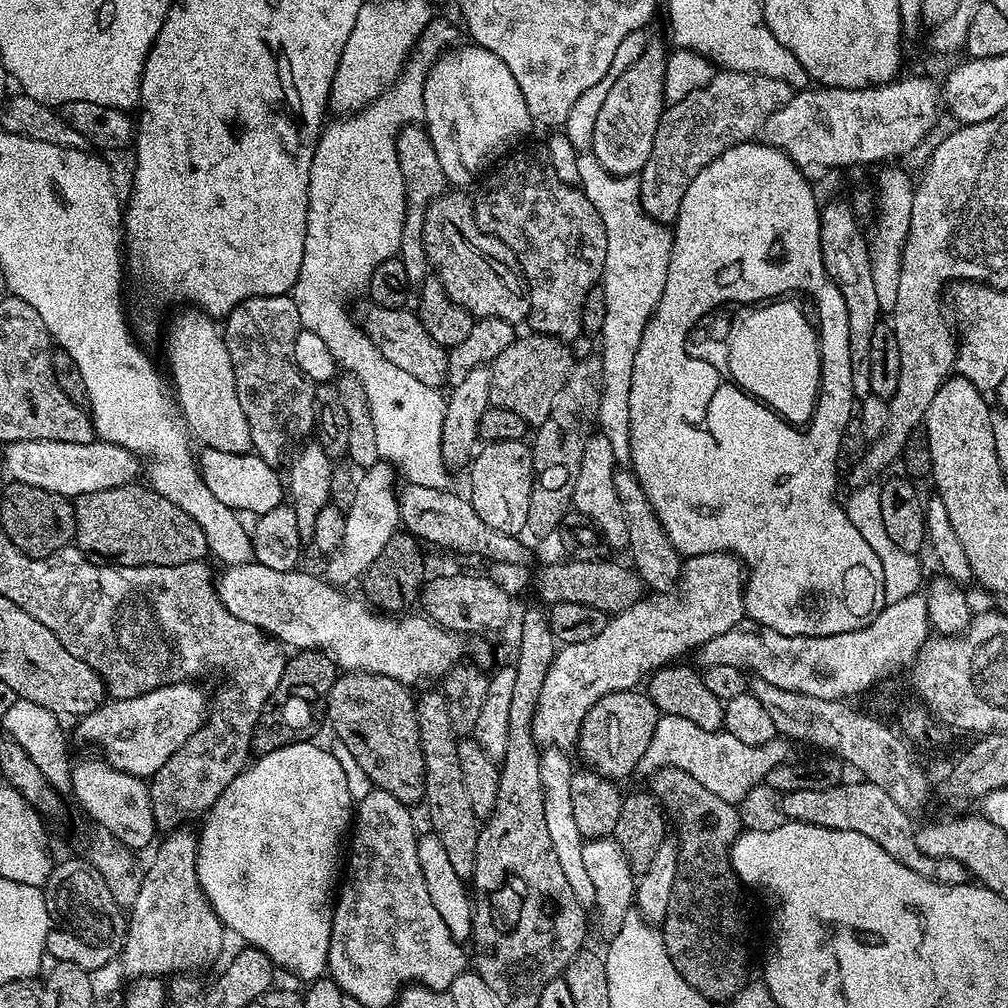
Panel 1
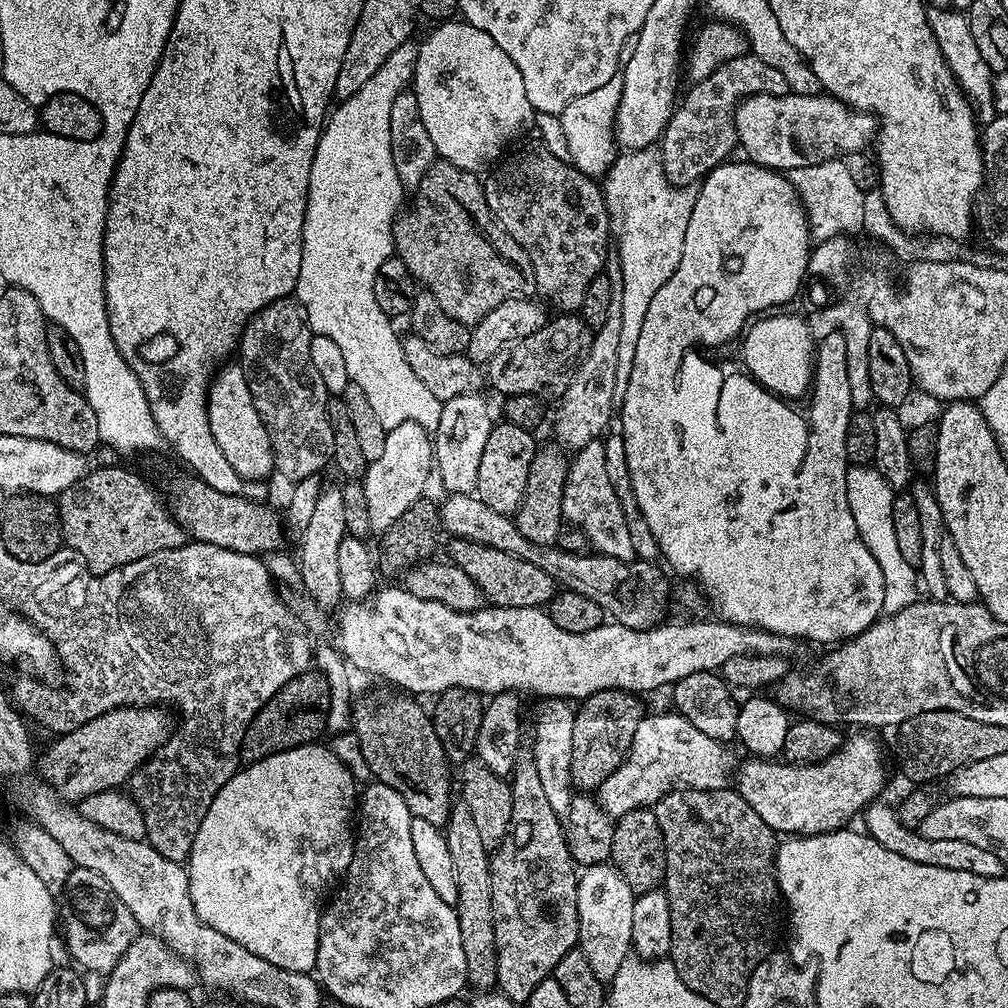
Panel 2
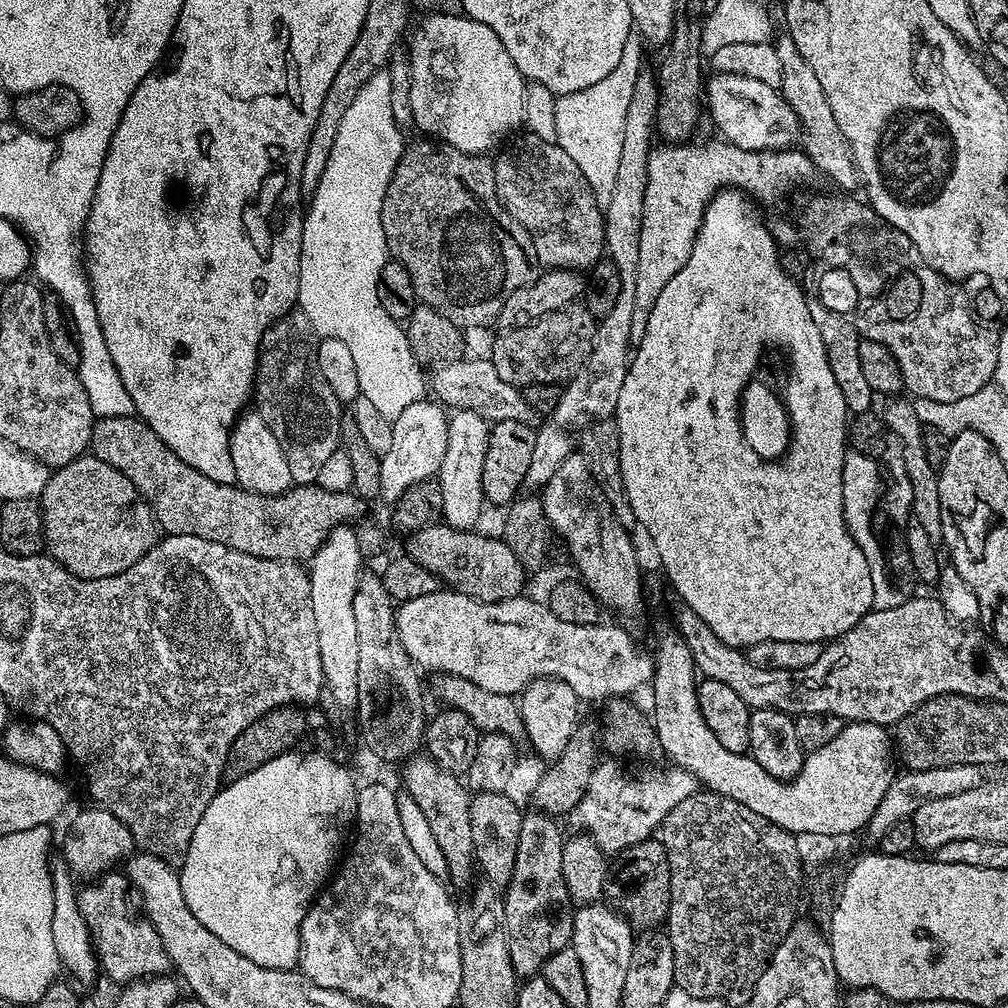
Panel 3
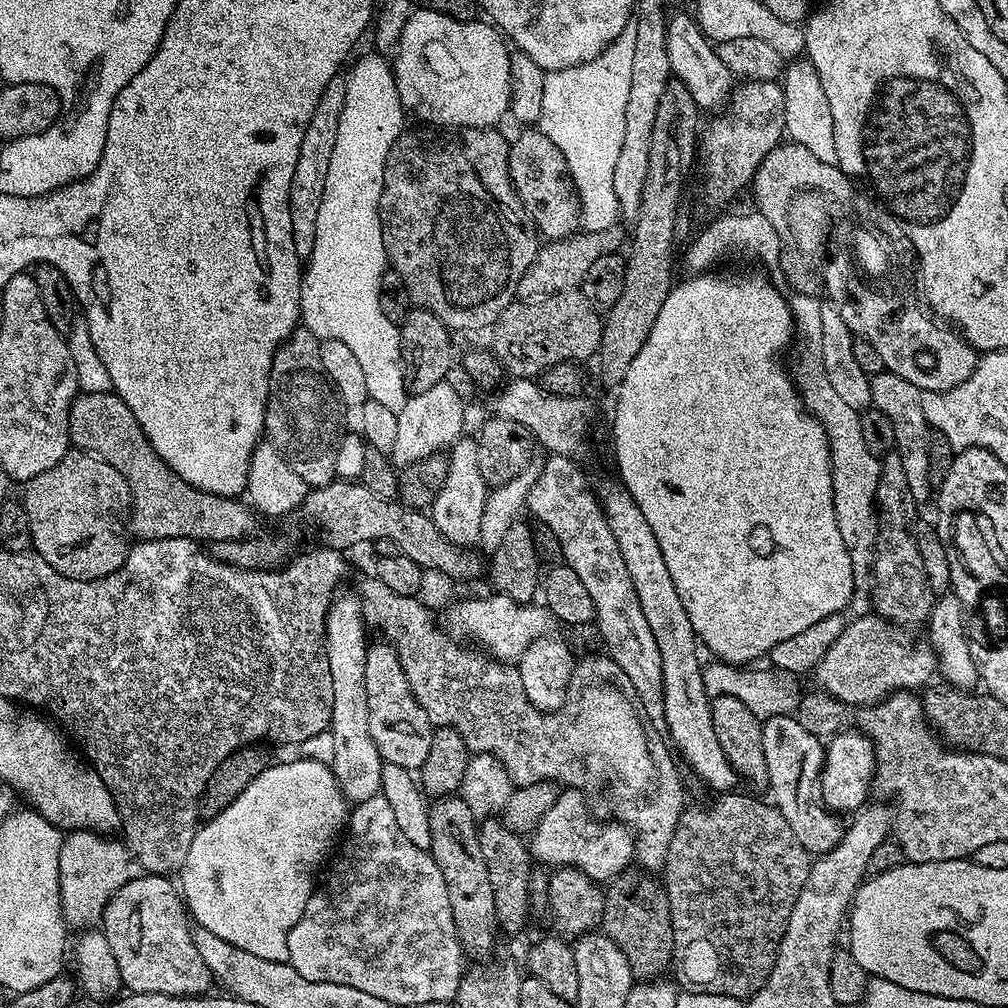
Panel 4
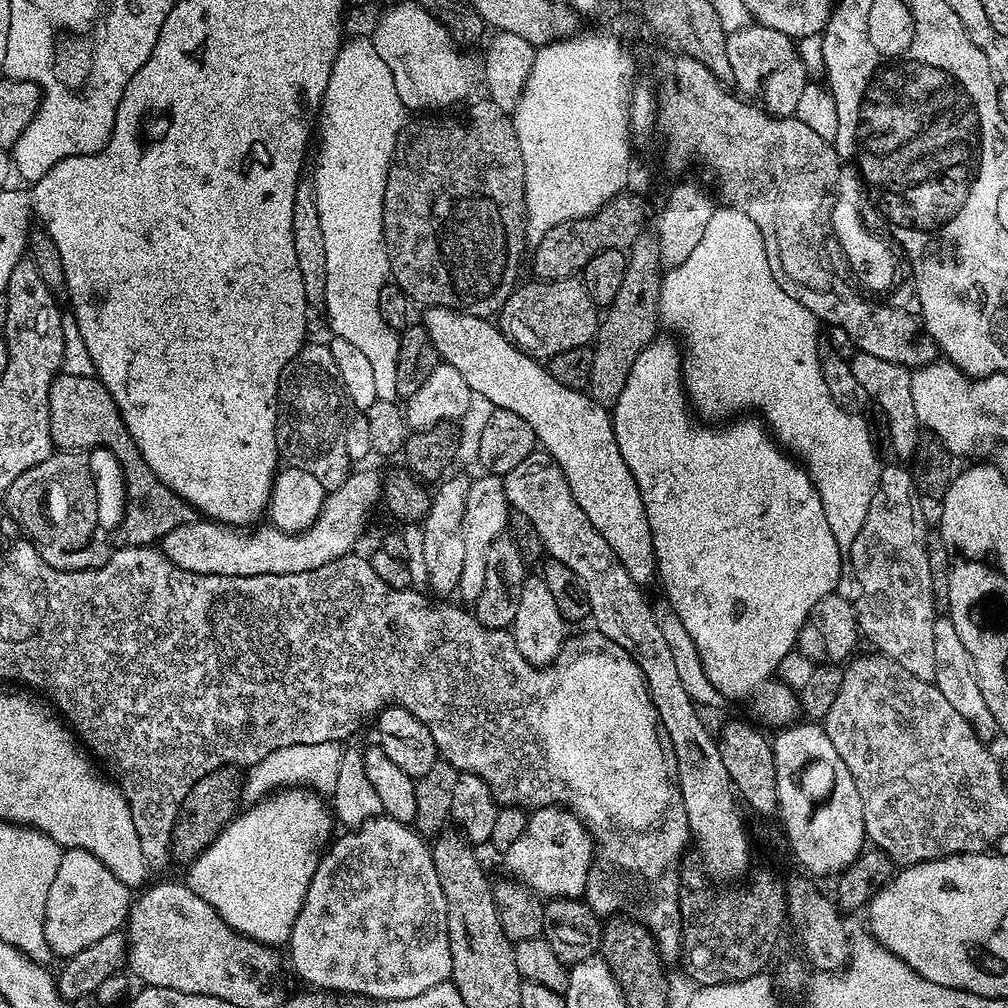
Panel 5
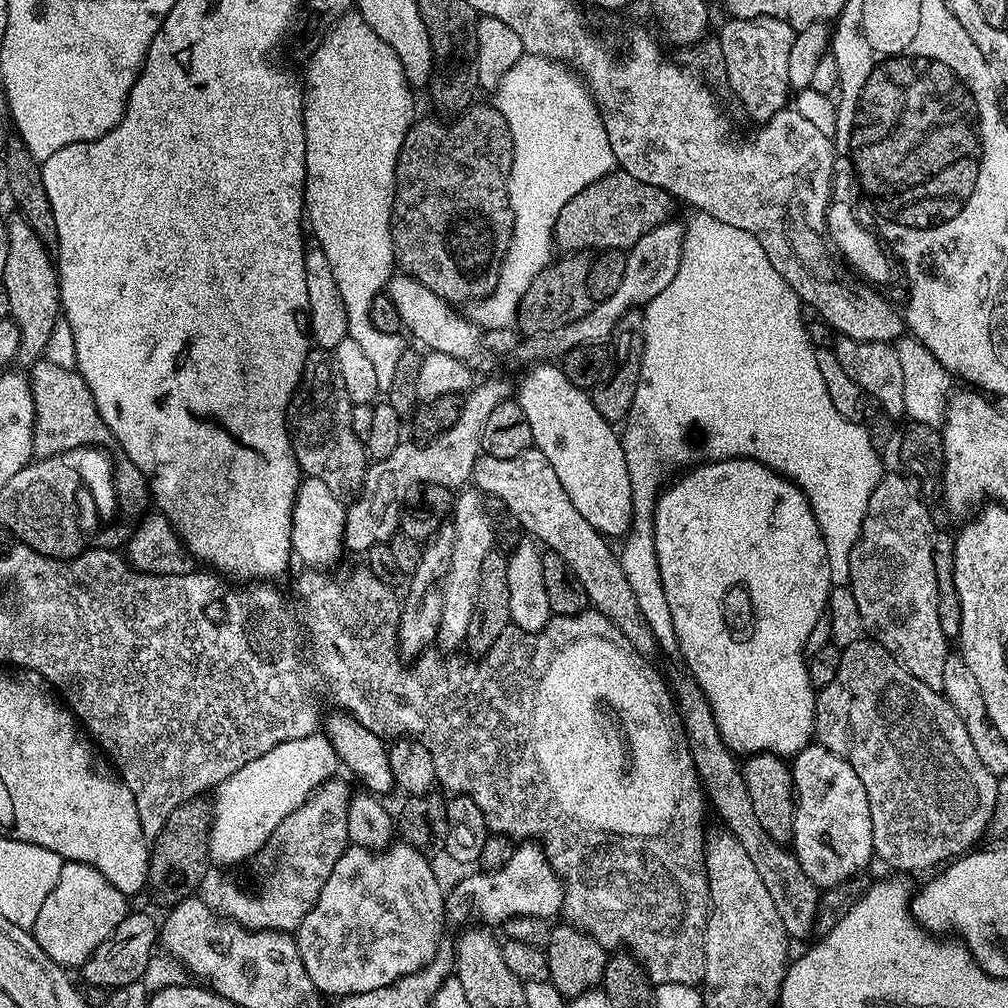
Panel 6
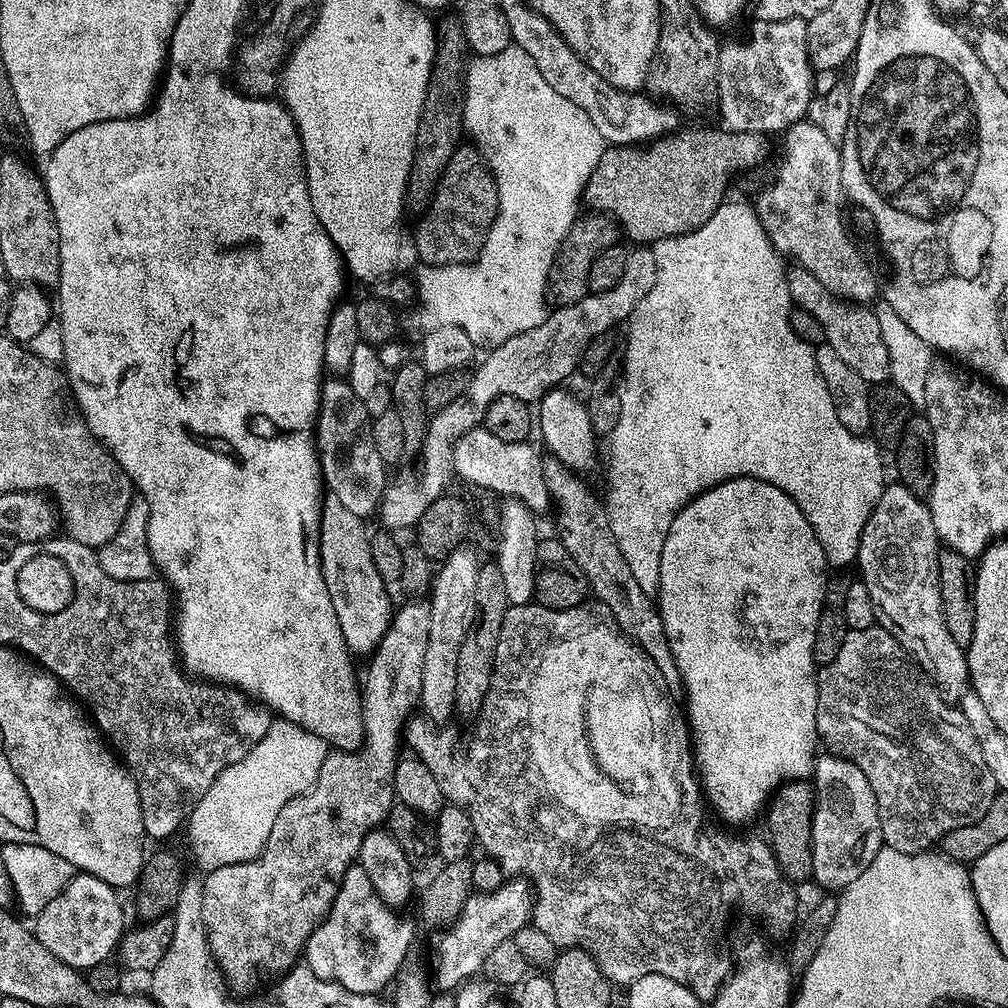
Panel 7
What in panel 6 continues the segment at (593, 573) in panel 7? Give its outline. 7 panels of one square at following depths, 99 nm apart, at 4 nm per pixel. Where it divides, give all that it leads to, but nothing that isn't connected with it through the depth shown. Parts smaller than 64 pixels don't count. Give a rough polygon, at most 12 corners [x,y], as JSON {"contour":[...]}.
{"contour":[[691,675],[670,680],[694,766],[793,941],[821,889],[754,814],[737,757]]}

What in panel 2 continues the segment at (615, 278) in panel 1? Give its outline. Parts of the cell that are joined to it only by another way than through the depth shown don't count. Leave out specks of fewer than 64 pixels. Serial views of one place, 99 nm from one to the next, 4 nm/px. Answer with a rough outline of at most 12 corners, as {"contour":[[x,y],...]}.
{"contour":[[655,147],[617,155],[602,180],[620,224],[628,385],[654,294],[682,258],[696,200]]}

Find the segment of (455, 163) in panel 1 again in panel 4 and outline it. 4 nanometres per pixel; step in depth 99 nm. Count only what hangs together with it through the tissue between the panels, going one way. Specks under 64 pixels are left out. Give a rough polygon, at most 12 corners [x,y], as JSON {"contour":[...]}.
{"contour":[[416,8],[390,65],[440,130],[511,103],[509,45],[480,18]]}

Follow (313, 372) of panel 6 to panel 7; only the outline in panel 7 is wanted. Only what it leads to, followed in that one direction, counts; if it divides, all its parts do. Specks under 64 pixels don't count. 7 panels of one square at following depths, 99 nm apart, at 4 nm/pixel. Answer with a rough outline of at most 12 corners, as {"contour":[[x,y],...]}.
{"contour":[[347,379],[320,385],[316,453],[327,491],[362,518],[386,465]]}

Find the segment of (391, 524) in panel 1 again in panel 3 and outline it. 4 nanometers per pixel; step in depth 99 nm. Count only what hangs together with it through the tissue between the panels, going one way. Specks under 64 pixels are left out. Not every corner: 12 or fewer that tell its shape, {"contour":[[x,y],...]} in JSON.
{"contour":[[435,399],[392,420],[380,496],[395,502],[446,458],[449,413]]}

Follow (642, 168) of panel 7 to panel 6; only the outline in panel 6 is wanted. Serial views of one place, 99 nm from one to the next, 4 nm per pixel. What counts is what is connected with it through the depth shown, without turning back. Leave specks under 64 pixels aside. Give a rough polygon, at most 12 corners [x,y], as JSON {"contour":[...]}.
{"contour":[[613,170],[562,206],[564,254],[633,248],[669,192]]}

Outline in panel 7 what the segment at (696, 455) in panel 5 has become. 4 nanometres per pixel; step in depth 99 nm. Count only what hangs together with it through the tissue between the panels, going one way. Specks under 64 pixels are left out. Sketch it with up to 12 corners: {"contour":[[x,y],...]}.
{"contour":[[743,476],[662,546],[658,607],[728,824],[811,777],[830,565]]}

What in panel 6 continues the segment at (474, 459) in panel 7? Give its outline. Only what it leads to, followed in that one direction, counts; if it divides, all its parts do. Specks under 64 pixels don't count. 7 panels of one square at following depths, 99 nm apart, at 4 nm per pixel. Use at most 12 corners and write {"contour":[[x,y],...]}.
{"contour":[[534,446],[471,483],[563,560],[643,654],[656,639],[614,548]]}

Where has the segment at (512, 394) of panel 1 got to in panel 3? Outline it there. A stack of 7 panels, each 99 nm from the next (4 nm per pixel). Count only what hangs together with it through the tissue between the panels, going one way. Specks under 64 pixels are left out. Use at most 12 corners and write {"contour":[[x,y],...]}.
{"contour":[[567,304],[505,331],[490,359],[502,382],[563,385],[598,323]]}

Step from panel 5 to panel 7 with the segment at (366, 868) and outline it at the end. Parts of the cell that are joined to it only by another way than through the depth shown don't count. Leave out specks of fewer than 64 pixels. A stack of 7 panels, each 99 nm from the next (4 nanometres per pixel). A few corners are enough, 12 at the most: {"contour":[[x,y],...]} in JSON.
{"contour":[[346,870],[306,963],[354,994],[383,993],[417,925]]}

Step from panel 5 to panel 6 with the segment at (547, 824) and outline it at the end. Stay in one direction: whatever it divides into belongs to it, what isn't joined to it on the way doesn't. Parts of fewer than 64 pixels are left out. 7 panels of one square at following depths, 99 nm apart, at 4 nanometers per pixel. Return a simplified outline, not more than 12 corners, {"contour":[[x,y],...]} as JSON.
{"contour":[[536,842],[494,872],[460,880],[447,903],[488,926],[559,917],[564,885]]}

